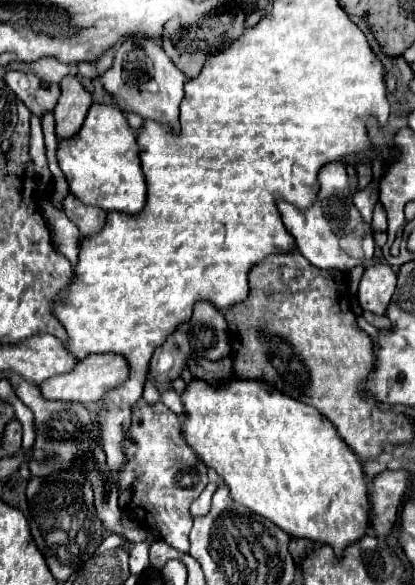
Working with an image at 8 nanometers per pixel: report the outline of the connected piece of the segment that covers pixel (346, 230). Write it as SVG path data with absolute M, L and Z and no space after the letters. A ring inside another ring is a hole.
M329 162L319 172L319 190L317 200L311 208L301 210L295 204L279 200L279 212L285 228L295 238L297 250L317 268L339 268L351 270L357 264L363 264L373 258L375 242L371 226L361 218L353 206L353 190L345 172L343 162Z

